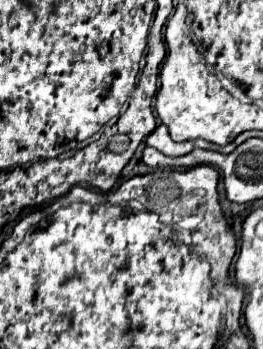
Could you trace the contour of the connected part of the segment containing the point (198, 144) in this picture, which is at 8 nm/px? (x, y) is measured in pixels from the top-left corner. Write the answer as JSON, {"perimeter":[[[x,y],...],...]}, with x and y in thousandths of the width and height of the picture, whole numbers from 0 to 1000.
{"perimeter":[[[608,355],[563,395],[555,395],[555,413],[624,436],[631,447],[692,447],[692,441],[715,441],[730,436],[738,424],[768,424],[768,430],[821,430],[829,418],[821,413],[798,413],[798,407],[776,407],[776,401],[722,401],[722,407],[662,407],[639,384],[639,367],[624,355]]]}

